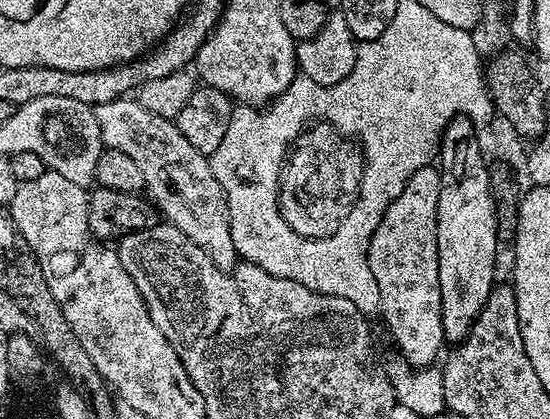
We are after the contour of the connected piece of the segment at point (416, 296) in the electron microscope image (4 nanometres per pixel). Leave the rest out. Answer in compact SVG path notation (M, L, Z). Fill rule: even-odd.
M427 166L418 171L406 182L398 198L390 202L378 230L370 238L368 261L370 274L378 282L378 293L381 294L379 315L384 316L384 324L396 343L395 351L403 356L412 370L433 367L441 359L440 347L445 347L442 330L442 296L438 286L438 194L442 176L435 167Z

